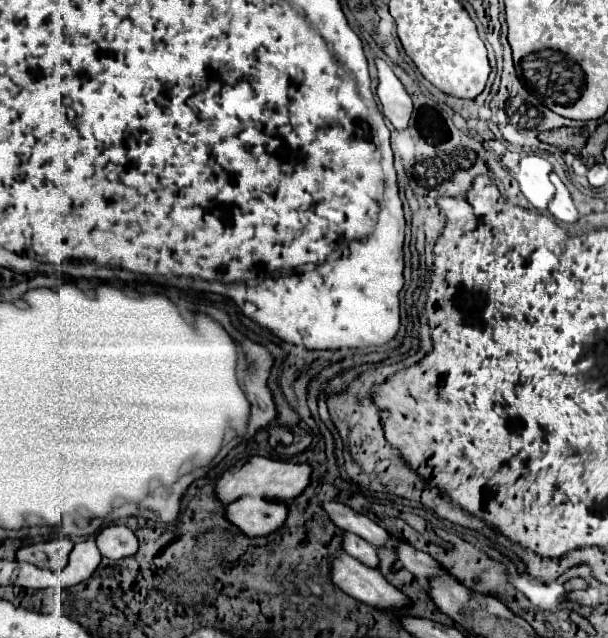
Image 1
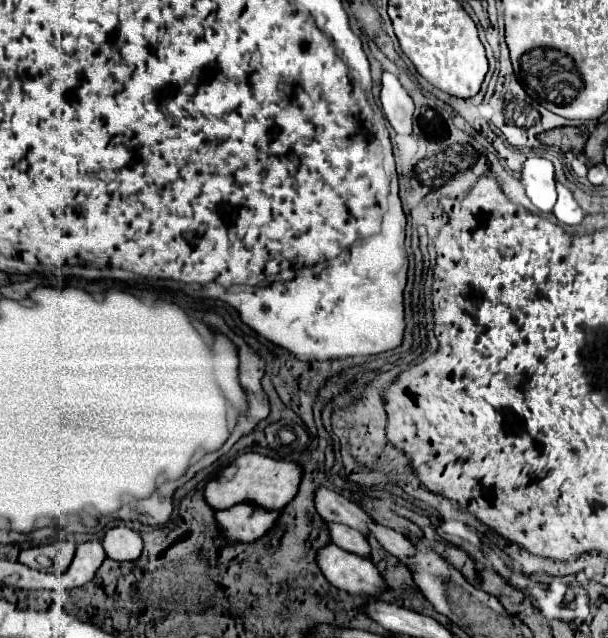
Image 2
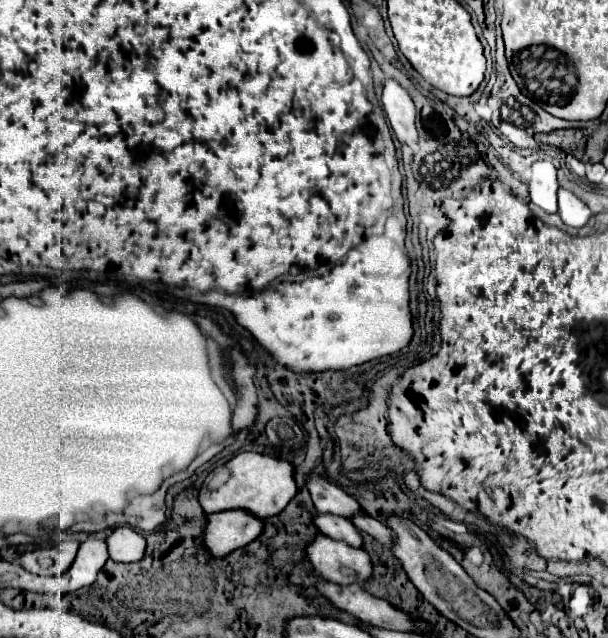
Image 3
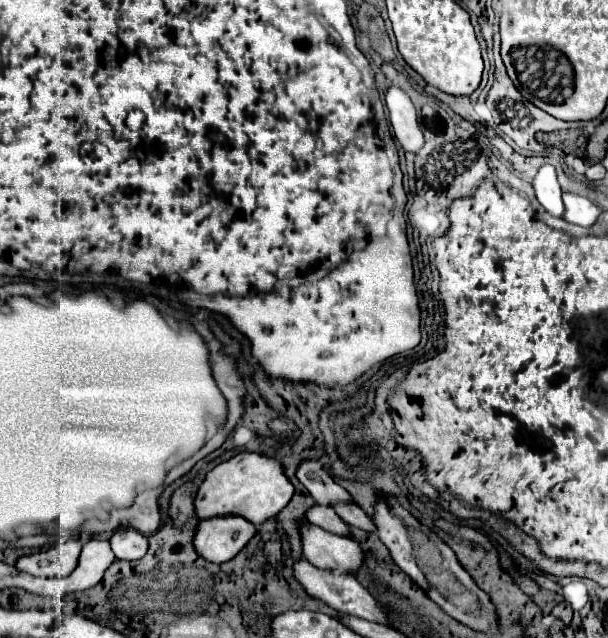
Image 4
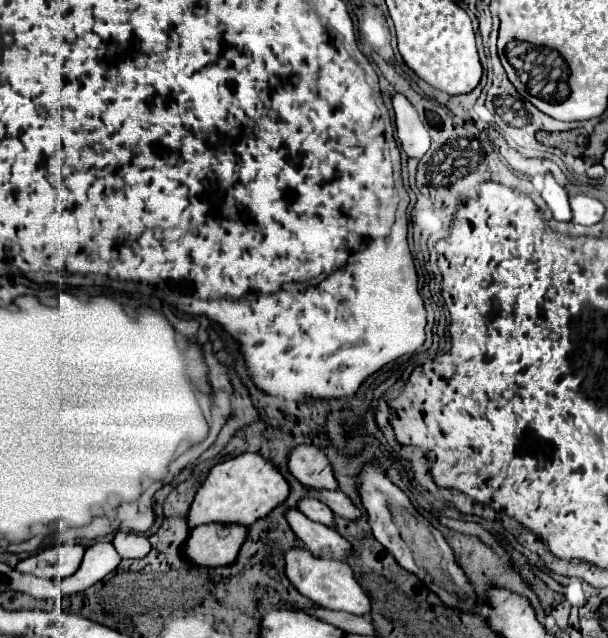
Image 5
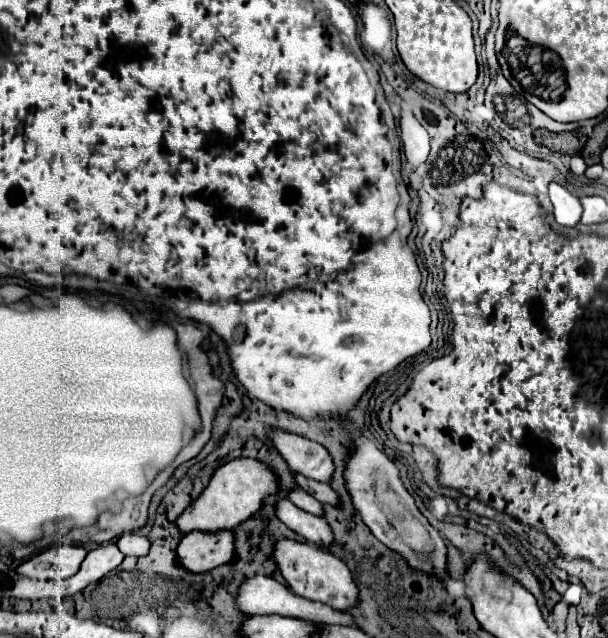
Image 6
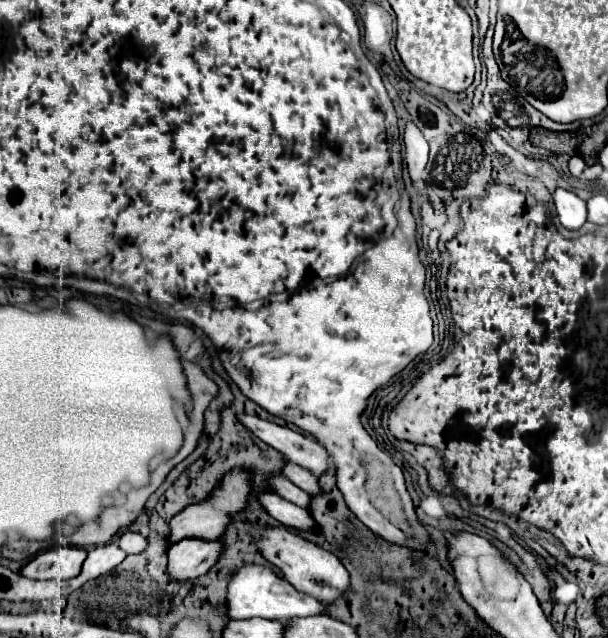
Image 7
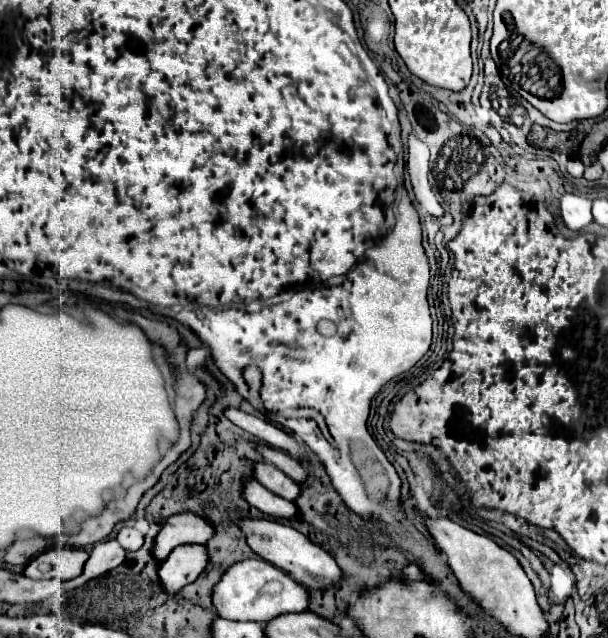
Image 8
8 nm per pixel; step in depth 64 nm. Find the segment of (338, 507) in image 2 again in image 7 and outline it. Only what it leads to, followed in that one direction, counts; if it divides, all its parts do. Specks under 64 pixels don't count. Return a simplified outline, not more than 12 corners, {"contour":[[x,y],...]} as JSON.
{"contour":[[238,414],[242,426],[312,474],[328,468],[314,440],[256,416]]}

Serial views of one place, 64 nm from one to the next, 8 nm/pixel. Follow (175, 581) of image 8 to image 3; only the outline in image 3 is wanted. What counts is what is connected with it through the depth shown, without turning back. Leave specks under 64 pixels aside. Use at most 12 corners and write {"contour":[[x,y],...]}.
{"contour":[[244,510],[208,516],[202,546],[224,558],[258,538],[264,522]]}

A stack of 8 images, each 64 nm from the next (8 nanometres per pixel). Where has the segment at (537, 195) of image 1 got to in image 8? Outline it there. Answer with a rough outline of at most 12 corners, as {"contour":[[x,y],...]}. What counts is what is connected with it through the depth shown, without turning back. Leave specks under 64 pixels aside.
{"contour":[[564,194],[560,210],[570,230],[592,224],[592,200]]}

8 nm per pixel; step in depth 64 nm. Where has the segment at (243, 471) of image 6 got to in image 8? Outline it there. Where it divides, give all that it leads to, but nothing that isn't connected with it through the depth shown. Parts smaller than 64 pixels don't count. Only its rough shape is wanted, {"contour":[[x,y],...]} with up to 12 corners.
{"contour":[[196,514],[170,516],[154,538],[164,562],[176,546],[204,544],[212,526]]}

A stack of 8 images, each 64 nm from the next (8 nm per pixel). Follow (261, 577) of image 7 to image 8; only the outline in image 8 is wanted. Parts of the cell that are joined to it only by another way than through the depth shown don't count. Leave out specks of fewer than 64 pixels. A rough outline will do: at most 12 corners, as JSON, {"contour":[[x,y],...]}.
{"contour":[[266,560],[232,564],[214,586],[220,618],[266,622],[308,594]]}

